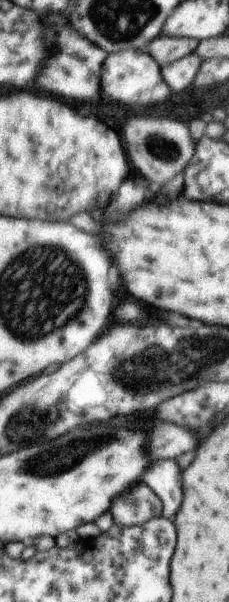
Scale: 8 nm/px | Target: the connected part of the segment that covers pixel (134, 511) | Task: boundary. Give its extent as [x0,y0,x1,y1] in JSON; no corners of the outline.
[111,482,163,527]

